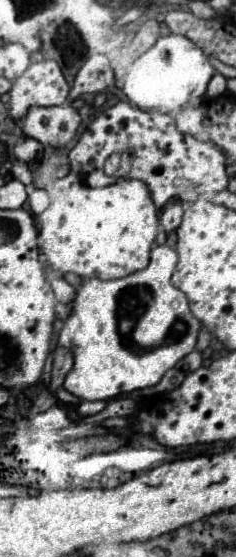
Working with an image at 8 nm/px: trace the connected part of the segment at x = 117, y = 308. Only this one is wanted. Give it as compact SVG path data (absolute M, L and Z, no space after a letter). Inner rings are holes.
M155 245L151 249L151 263L141 271L109 281L83 279L83 283L75 289L75 297L69 303L69 317L59 333L59 345L71 349L75 361L63 383L69 393L79 399L97 401L153 387L161 381L165 371L195 349L201 323L191 313L185 293L171 283L173 267L177 267L177 251L167 245Z

